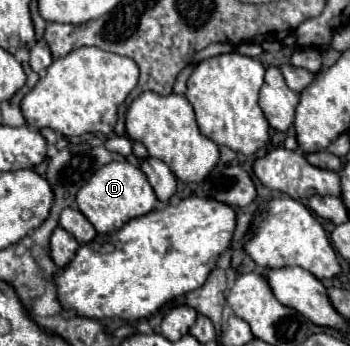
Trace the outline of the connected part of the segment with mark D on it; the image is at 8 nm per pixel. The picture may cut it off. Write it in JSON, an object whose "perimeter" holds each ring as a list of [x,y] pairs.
{"perimeter":[[[110,162],[98,172],[94,172],[94,176],[80,188],[76,196],[76,204],[78,210],[92,222],[98,234],[110,236],[118,232],[128,220],[156,210],[160,200],[156,198],[144,172],[138,166],[130,162]]]}

